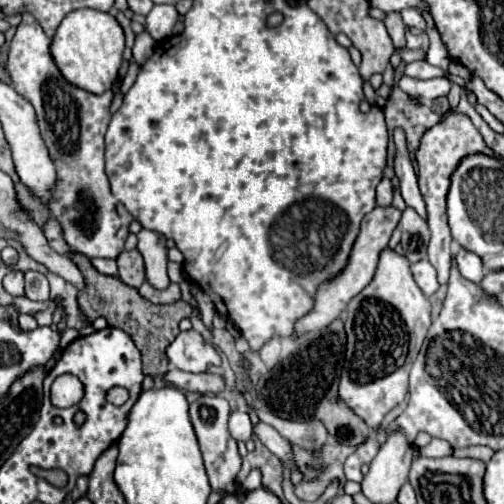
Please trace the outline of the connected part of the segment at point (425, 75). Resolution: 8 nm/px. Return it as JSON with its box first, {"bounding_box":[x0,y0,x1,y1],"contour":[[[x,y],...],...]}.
{"bounding_box":[405,61,445,79],"contour":[[[413,61],[405,67],[405,75],[413,79],[433,79],[433,77],[443,77],[445,73],[439,67],[429,65],[427,61]]]}

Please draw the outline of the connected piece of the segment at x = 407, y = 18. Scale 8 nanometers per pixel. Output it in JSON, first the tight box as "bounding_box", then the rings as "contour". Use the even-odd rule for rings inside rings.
{"bounding_box":[401,9,425,31],"contour":[[[405,9],[405,11],[401,11],[401,17],[407,27],[417,27],[417,29],[425,31],[425,19],[417,9]]]}

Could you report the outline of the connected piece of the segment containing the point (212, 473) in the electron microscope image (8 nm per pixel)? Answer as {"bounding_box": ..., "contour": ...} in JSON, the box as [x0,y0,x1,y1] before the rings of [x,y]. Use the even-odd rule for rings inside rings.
{"bounding_box":[191,395,243,495],"contour":[[[201,395],[195,403],[191,403],[191,421],[193,421],[193,427],[195,427],[195,433],[197,433],[197,439],[199,439],[199,447],[201,447],[201,453],[203,453],[203,461],[205,461],[205,471],[209,475],[209,483],[211,483],[211,489],[221,493],[221,495],[233,495],[237,493],[237,473],[241,471],[241,465],[243,465],[243,459],[237,451],[237,441],[229,435],[227,431],[227,419],[229,419],[229,403],[227,399],[219,397],[219,395]],[[201,409],[209,409],[213,421],[205,421],[203,415],[201,415]]]}

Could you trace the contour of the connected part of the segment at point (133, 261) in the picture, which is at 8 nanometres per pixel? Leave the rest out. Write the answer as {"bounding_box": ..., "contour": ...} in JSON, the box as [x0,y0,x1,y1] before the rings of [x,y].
{"bounding_box":[117,249,145,287],"contour":[[[137,249],[133,251],[123,251],[117,257],[117,267],[119,267],[119,279],[127,283],[129,287],[141,287],[145,281],[145,269],[143,269],[143,259]]]}

